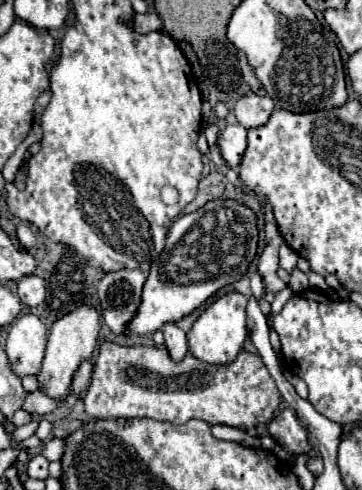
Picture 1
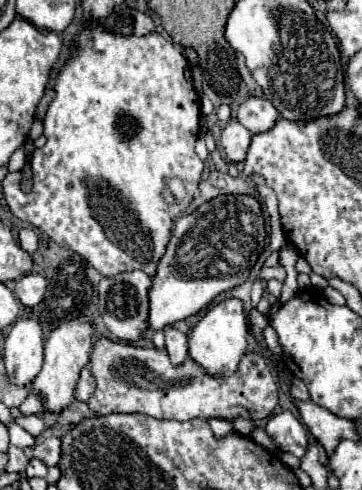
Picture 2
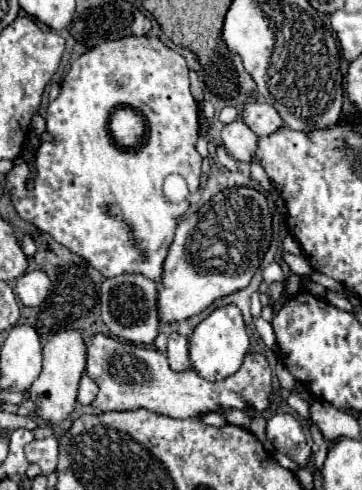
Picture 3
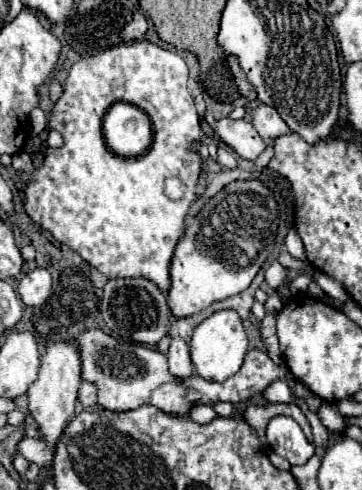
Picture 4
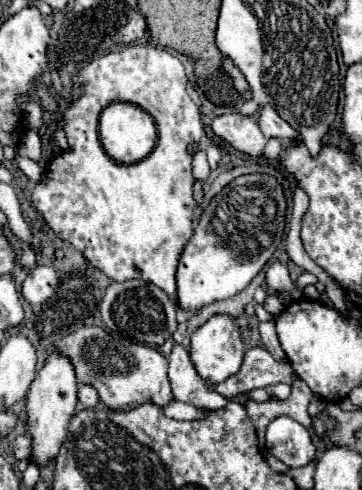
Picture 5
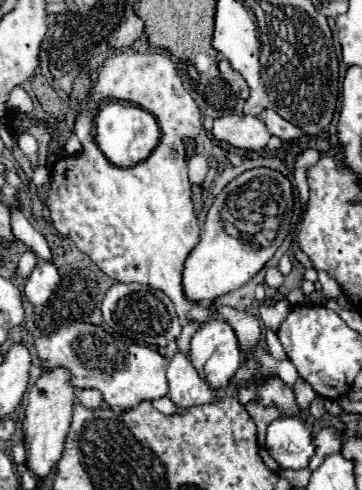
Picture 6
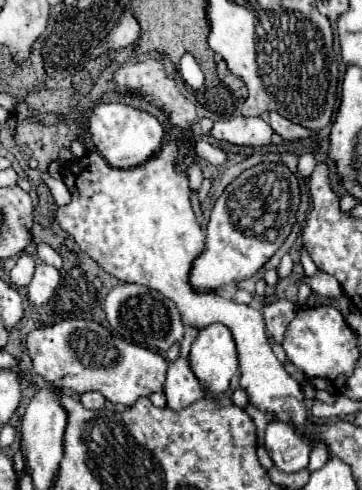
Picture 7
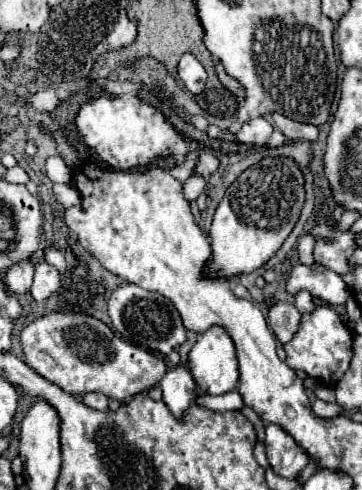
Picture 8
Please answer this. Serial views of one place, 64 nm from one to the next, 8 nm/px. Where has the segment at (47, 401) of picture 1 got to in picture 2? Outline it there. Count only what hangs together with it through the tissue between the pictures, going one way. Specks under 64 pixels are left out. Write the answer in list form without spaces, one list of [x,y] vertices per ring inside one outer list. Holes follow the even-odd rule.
[[[28,394],[28,398],[20,404],[20,412],[22,414],[42,414],[44,412],[44,404],[36,394]]]

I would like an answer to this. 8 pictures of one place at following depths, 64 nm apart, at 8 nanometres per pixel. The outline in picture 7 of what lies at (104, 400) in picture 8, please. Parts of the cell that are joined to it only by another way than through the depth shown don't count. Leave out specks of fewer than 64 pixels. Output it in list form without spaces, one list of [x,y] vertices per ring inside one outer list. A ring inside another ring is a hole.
[[[84,392],[80,396],[80,402],[90,410],[102,410],[106,406],[106,398],[100,392]]]

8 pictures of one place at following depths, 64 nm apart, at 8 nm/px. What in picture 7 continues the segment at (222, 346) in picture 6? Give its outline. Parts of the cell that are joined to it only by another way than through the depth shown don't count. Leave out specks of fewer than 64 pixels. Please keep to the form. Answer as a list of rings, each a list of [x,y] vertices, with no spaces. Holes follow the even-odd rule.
[[[210,324],[200,330],[188,362],[204,390],[210,394],[226,392],[238,374],[238,354],[230,330],[224,324]]]

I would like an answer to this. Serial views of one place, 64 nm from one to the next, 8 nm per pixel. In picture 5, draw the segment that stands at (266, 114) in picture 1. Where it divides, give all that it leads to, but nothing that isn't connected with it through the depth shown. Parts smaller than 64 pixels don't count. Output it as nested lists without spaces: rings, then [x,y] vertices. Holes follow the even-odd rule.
[[[272,106],[260,108],[258,124],[260,124],[264,136],[268,136],[268,138],[280,138],[280,140],[288,138],[288,140],[292,140],[292,138],[298,136],[298,132],[286,120],[282,120]]]

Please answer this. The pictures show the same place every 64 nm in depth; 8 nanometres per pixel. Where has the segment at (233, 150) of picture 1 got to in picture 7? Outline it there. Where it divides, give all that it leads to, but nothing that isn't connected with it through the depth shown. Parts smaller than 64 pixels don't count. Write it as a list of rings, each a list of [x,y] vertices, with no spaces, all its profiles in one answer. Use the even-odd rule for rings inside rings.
[[[232,118],[218,120],[210,132],[216,140],[226,140],[238,146],[266,146],[270,144],[270,136],[274,130],[264,118]]]

